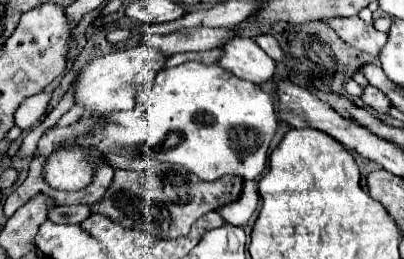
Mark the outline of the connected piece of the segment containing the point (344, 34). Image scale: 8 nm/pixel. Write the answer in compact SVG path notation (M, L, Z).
M358 16L330 18L328 24L330 24L330 28L334 28L338 32L338 36L346 44L356 46L362 52L368 52L374 58L378 58L380 48L384 48L384 44L388 42L388 36L384 32L378 32L372 24L362 22Z

